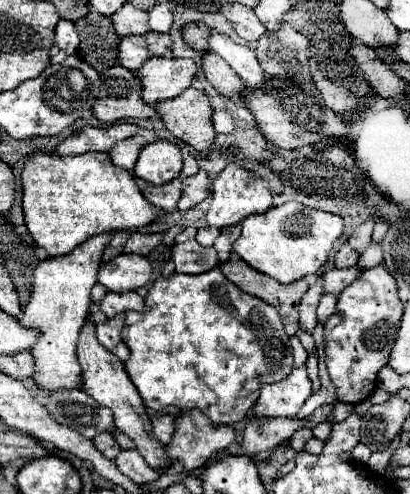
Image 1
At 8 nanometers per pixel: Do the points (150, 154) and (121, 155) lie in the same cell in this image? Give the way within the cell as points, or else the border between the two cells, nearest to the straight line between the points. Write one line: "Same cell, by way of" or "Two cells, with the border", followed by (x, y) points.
Two cells, with the border (133, 173), (134, 164), (137, 163), (139, 153), (141, 152), (141, 149), (145, 147), (146, 144)

